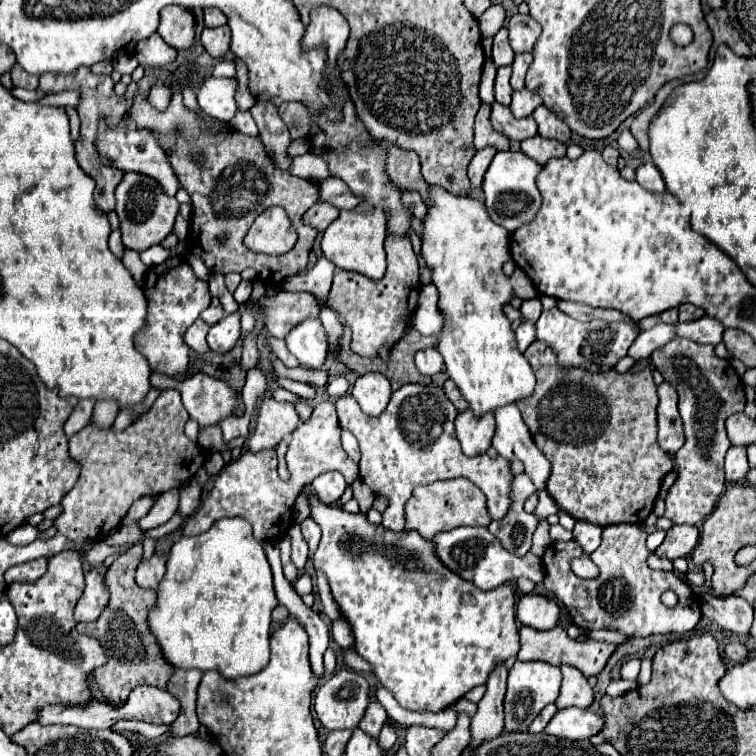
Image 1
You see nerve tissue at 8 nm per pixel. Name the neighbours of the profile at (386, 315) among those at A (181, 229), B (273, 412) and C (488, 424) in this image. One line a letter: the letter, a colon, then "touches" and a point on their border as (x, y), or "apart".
A: apart
B: apart
C: apart

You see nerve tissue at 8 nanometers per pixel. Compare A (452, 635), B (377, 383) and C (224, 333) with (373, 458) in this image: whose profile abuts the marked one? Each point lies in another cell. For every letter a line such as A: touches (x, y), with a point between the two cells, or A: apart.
A: touches (390, 529)
B: touches (365, 412)
C: apart

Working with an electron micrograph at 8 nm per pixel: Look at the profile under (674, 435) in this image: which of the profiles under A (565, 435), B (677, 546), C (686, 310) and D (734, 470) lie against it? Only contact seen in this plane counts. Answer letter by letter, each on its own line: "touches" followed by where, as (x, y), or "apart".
A: touches (657, 426)
B: apart
C: apart
D: apart

